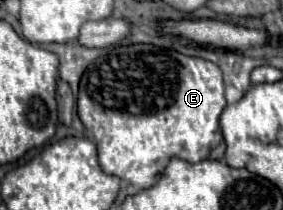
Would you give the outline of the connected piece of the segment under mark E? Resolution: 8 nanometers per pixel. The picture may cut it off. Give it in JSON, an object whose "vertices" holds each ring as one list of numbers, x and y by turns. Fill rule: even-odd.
{"vertices":[[117,45,117,47,111,47,105,55,97,57,89,67,87,71,83,73,81,77,81,85,79,85,79,99,77,99,77,109,79,109,79,119,81,123,85,125,85,129,91,133,93,131,93,141,97,145,97,153,99,153,99,165,101,169,107,173,107,175,115,175,127,183,131,183,137,191,141,189,147,189,151,185,155,185,155,179,165,171,167,163,171,157,179,157,183,161,189,161,189,163,199,163,203,159,209,157,211,149,215,149,223,135,221,135,221,127,219,127,219,115,221,111,225,109,227,101,225,101,225,85,223,85,223,75,221,75,221,69,211,63,211,61,205,61,205,59,199,59,199,57,187,57,187,55,181,55,173,49,161,49,161,47,155,47,155,45]]}

